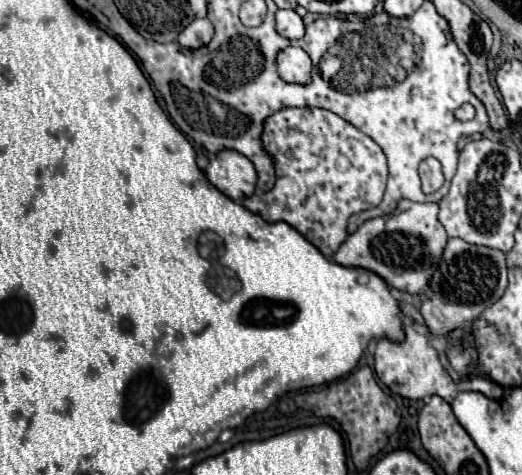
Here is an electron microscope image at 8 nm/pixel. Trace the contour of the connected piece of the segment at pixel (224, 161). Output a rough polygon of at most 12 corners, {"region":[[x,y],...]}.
{"region":[[221,150],[207,180],[235,202],[255,190],[251,160]]}

